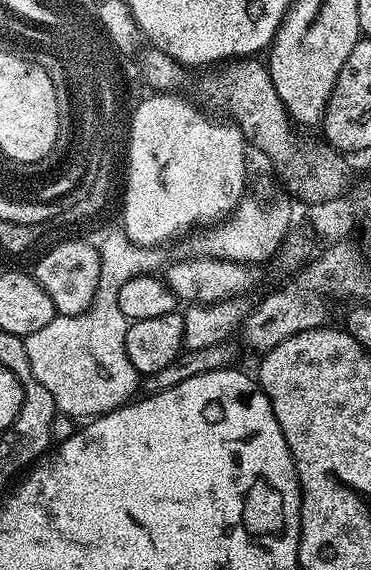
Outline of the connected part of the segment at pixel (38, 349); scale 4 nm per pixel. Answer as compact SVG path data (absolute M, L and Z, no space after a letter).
M107 236L109 241L106 241L106 246L98 247L102 271L94 304L75 317L54 316L52 323L40 327L40 331L32 331L32 335L24 339L28 361L32 363L32 375L44 383L58 412L75 419L93 419L121 409L139 392L140 375L136 367L132 367L128 351L124 348L127 319L118 306L118 292L124 283L128 283L128 279L139 277L142 273L153 274L157 270L154 268L163 264L161 248L155 247L151 252L146 252L134 249L122 237Z

